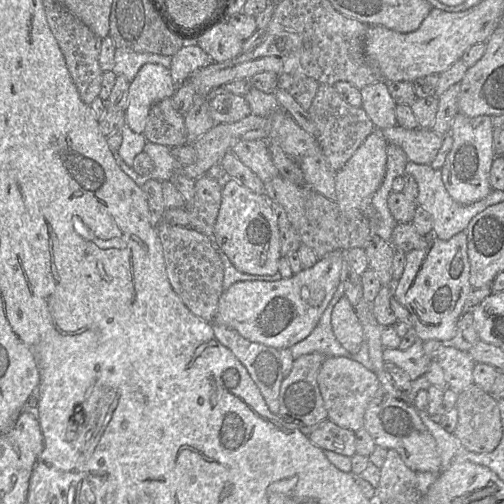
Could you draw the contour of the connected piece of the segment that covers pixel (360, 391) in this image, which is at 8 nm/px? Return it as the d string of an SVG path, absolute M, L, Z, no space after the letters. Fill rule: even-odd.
M332 356L323 362L317 383L328 413L328 420L353 432L364 429L366 410L380 387L374 372L352 359Z

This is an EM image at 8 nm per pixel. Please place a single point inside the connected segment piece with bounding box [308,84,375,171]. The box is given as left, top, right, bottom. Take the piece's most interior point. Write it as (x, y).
(342, 128)

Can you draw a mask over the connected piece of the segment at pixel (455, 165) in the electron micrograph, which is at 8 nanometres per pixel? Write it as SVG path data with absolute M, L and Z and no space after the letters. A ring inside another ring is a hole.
M460 112L451 127L453 145L442 166L442 181L449 195L460 204L472 204L485 198L493 189L489 183L489 173L496 157L493 150L492 116L469 117Z

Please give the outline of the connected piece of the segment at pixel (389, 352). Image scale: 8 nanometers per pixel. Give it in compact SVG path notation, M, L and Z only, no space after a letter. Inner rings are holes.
M417 340L407 350L384 349L383 360L387 363L393 363L404 370L411 380L423 376L431 362L423 350L423 341Z

